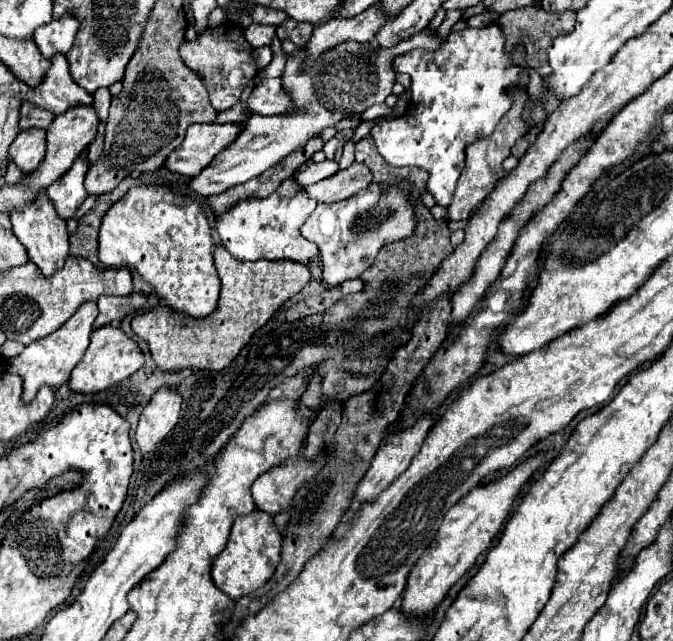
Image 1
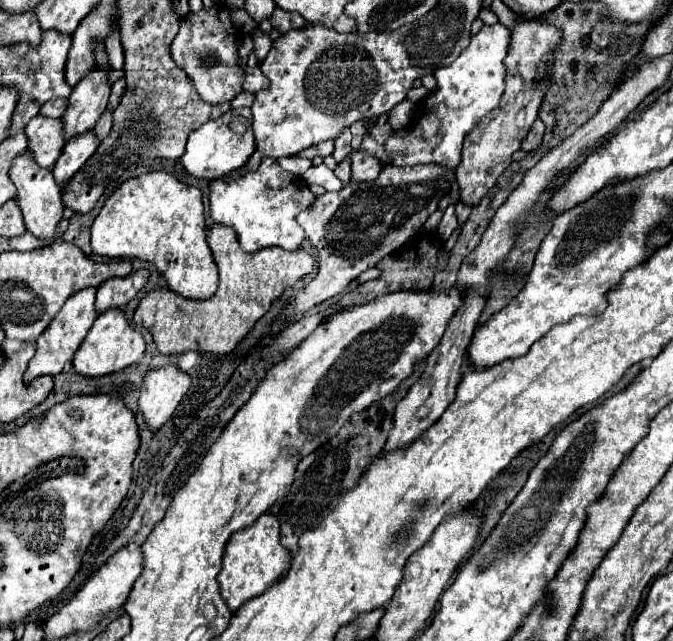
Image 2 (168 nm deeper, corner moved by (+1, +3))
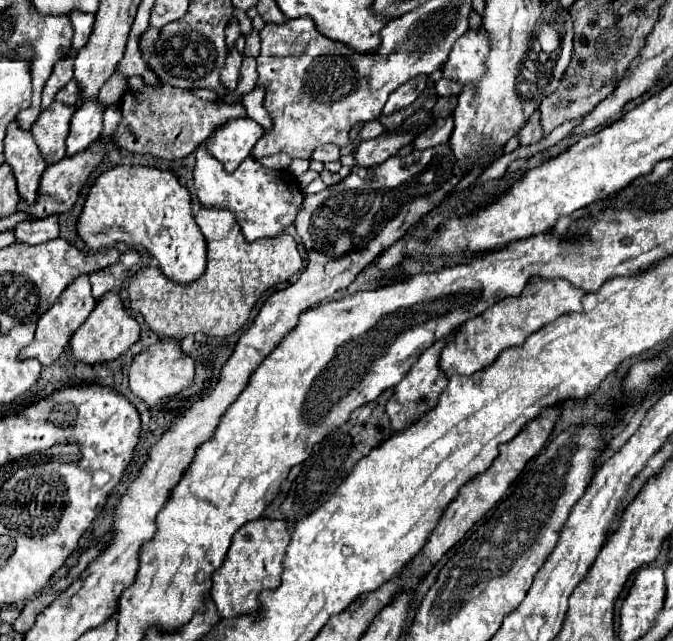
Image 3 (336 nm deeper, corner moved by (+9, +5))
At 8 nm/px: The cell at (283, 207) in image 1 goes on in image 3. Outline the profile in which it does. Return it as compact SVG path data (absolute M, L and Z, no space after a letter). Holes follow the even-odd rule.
M204 145L196 151L196 167L194 167L194 189L204 207L228 209L236 217L246 241L256 241L264 237L278 237L294 223L296 211L304 201L302 191L298 189L298 181L290 171L270 171L260 165L260 161L246 157L242 167L234 173L226 173L220 161L212 159L212 155L204 149Z

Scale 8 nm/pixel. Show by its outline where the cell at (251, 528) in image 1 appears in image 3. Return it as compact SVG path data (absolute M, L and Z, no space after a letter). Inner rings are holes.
M260 517L260 519L248 521L236 531L222 567L212 575L210 597L216 603L220 617L238 617L238 615L258 613L258 593L280 585L280 575L284 569L282 563L284 563L288 543L290 543L288 523L278 519Z

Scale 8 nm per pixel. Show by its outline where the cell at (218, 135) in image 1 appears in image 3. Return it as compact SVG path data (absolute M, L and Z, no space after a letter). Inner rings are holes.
M250 117L228 119L214 129L214 133L204 141L204 145L210 155L224 163L224 169L232 173L250 155L252 147L262 135L264 129Z

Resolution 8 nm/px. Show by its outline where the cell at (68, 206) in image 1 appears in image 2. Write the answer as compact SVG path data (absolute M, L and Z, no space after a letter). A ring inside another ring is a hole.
M94 131L80 133L64 145L64 151L52 169L58 187L64 187L68 183L68 179L94 155L98 145L100 145L100 139L96 139Z

